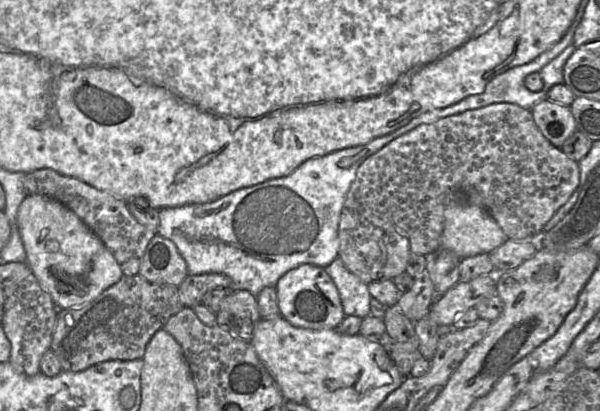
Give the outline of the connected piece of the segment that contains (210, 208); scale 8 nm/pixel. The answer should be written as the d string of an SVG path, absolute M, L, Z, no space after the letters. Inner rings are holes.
M570 27L562 39L548 50L527 64L510 68L492 78L483 92L470 95L445 108L430 110L410 120L399 129L377 137L367 144L334 151L324 156L311 158L302 163L291 174L267 180L263 183L235 190L215 201L203 204L187 204L174 207L158 208L160 223L157 234L170 239L178 248L188 268L188 274L221 273L232 280L230 290L247 290L255 296L265 287L275 287L278 280L291 269L303 264L313 264L325 269L335 283L346 316L358 316L362 319L370 316L371 295L359 277L351 273L339 256L340 240L338 234L340 216L347 192L353 183L359 166L371 155L382 149L392 140L413 129L431 124L445 117L457 115L468 110L491 104L510 103L530 110L540 101L547 99L548 90L557 84L563 84L563 68L568 58L579 47L572 46L576 27ZM539 72L544 82L541 91L532 92L524 85L525 77Z

